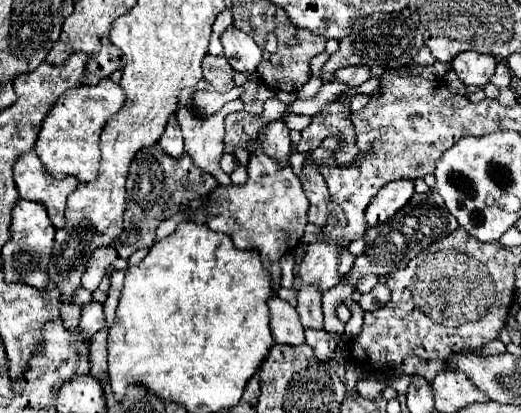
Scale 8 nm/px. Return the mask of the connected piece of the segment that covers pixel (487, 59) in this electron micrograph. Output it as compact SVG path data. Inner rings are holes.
M461 52L453 58L451 68L455 70L455 74L465 82L465 84L473 84L483 88L489 78L493 76L497 66L495 56L491 54L481 54L481 52Z

